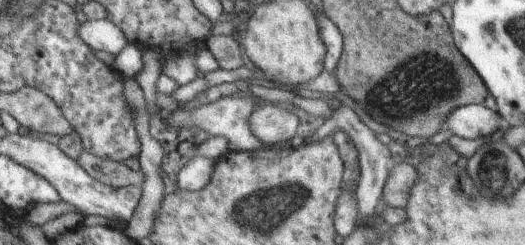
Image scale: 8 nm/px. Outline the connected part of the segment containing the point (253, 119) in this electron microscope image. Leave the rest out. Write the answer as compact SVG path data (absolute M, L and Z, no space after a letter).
M265 102L260 108L255 108L248 117L247 125L251 133L263 144L275 146L276 143L285 143L288 139L299 133L299 120L284 107L284 103Z

